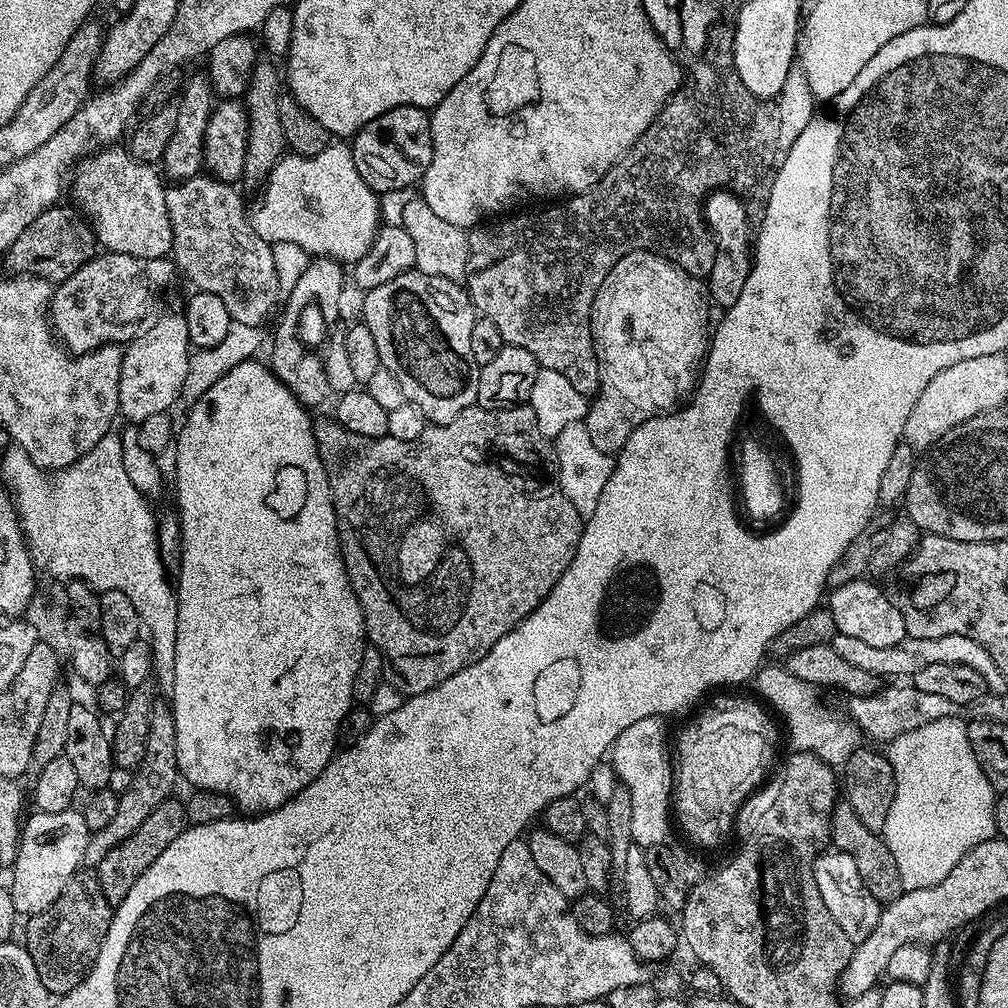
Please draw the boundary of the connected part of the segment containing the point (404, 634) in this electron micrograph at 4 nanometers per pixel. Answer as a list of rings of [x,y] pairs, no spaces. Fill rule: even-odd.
[[[527,402],[516,404],[513,408],[503,408],[502,410],[486,410],[485,408],[477,408],[475,406],[467,408],[466,410],[462,410],[462,414],[458,414],[458,418],[454,418],[448,424],[432,424],[424,428],[422,434],[418,434],[418,438],[414,438],[414,442],[398,442],[398,438],[390,435],[383,436],[382,438],[362,438],[362,434],[350,434],[350,430],[346,430],[334,418],[328,418],[328,420],[317,419],[312,433],[318,446],[318,454],[322,458],[322,466],[326,470],[328,485],[332,491],[332,501],[334,502],[334,510],[336,511],[336,529],[338,530],[338,538],[340,539],[340,553],[344,559],[346,574],[352,584],[352,592],[362,606],[364,635],[367,643],[371,647],[377,648],[384,655],[384,662],[391,676],[390,683],[405,697],[422,694],[442,682],[446,682],[446,678],[458,674],[458,670],[462,670],[466,666],[478,662],[478,658],[485,656],[494,646],[494,642],[498,642],[498,638],[510,634],[510,630],[514,630],[519,626],[542,603],[546,598],[546,594],[550,594],[550,590],[558,582],[558,578],[562,578],[562,574],[566,574],[566,566],[570,566],[570,562],[574,562],[574,554],[578,550],[578,542],[580,541],[585,521],[578,514],[578,510],[574,510],[574,505],[570,502],[570,498],[566,498],[566,494],[562,494],[562,486],[560,485],[556,471],[553,445],[550,443],[549,437],[542,435],[538,430],[538,422],[534,418],[534,410],[531,404]]]

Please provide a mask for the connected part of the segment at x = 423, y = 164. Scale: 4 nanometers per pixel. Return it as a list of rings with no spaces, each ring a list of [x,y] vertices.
[[[398,106],[386,110],[378,118],[374,118],[366,126],[362,126],[355,136],[351,137],[350,147],[354,166],[358,166],[358,174],[372,187],[373,192],[381,194],[388,191],[402,190],[403,188],[411,189],[419,185],[424,179],[426,170],[430,166],[432,157],[432,121],[429,113],[423,108],[414,106]]]

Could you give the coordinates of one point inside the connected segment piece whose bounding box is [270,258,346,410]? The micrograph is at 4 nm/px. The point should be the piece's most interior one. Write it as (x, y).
(293, 362)

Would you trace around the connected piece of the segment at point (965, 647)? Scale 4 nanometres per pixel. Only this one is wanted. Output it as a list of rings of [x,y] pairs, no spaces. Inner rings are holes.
[[[837,634],[832,639],[831,646],[838,650],[838,654],[853,666],[859,666],[862,670],[870,670],[878,678],[884,676],[905,676],[911,678],[923,670],[926,666],[934,666],[934,662],[950,662],[970,666],[970,670],[978,670],[982,678],[986,678],[989,693],[1000,694],[1005,691],[1006,678],[998,666],[994,666],[994,658],[974,638],[966,638],[962,634],[946,634],[946,638],[914,638],[907,635],[902,642],[894,646],[869,646],[861,642],[859,638],[850,638],[850,634]]]

